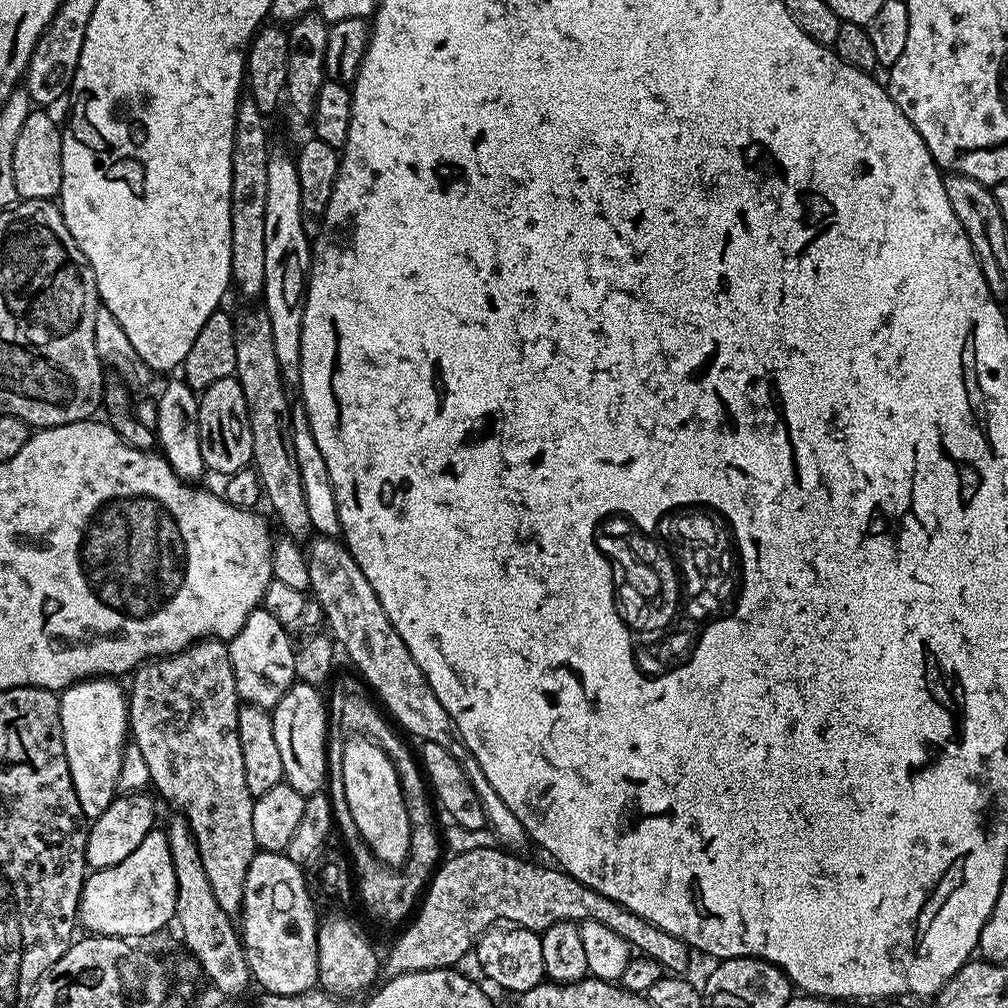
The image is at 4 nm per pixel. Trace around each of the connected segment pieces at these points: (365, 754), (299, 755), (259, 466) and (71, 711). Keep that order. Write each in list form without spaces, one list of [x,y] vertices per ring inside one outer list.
[[[349,739],[342,754],[342,782],[348,809],[354,818],[354,826],[358,826],[361,841],[372,847],[377,861],[389,866],[403,865],[410,850],[410,818],[392,759],[373,740]]]
[[[293,682],[271,709],[274,738],[282,757],[285,781],[305,798],[321,791],[328,778],[328,708],[320,692],[317,685]]]
[[[263,310],[248,312],[240,317],[237,315],[234,323],[236,325],[234,375],[242,386],[242,394],[246,394],[246,410],[250,414],[252,464],[260,479],[266,504],[268,500],[269,506],[276,511],[281,526],[285,528],[283,531],[293,540],[300,542],[313,531],[313,526],[310,514],[306,511],[306,498],[300,485],[300,471],[294,458],[292,441],[294,404],[293,401],[288,401],[289,389],[280,374],[278,358],[274,355],[274,330],[270,330],[270,318]]]
[[[112,678],[78,680],[59,693],[66,762],[70,766],[74,794],[78,794],[78,806],[82,806],[88,822],[98,819],[117,795],[119,770],[130,736],[128,698],[125,689],[116,684],[119,683]]]

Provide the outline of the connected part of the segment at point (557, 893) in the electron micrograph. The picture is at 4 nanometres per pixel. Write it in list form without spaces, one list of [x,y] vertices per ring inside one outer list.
[[[500,846],[470,848],[467,852],[449,855],[447,857],[449,860],[445,859],[433,872],[432,879],[429,880],[427,889],[419,901],[418,911],[411,917],[412,925],[393,942],[392,949],[388,952],[388,961],[385,959],[382,964],[383,975],[386,974],[385,977],[391,978],[407,972],[421,972],[459,965],[459,960],[467,952],[469,955],[475,949],[476,941],[501,922],[541,933],[563,920],[573,922],[593,920],[602,922],[604,926],[610,926],[610,930],[614,930],[637,953],[654,958],[671,975],[682,976],[697,986],[703,985],[710,971],[709,961],[682,938],[674,938],[674,934],[666,934],[666,930],[654,926],[654,922],[646,922],[646,918],[638,918],[634,910],[626,910],[626,906],[606,898],[606,894],[598,894],[598,890],[578,882],[559,867],[539,868],[538,865],[531,864],[528,860],[519,860],[518,857],[512,855],[516,854]]]

